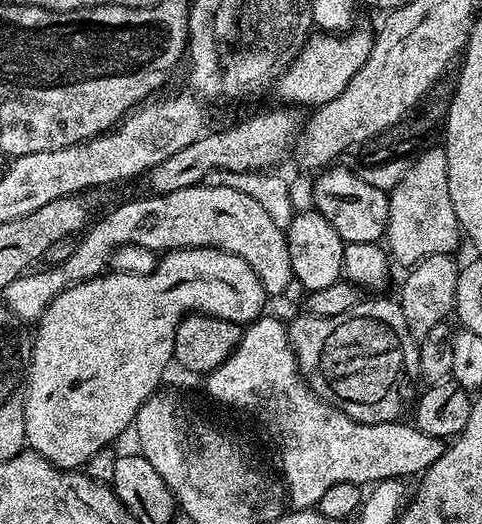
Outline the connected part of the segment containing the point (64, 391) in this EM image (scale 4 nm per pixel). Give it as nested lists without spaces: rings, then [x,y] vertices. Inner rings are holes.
[[[175,248],[171,252],[162,253],[158,257],[156,266],[152,272],[145,274],[144,276],[134,276],[133,274],[121,274],[120,272],[111,270],[106,274],[101,276],[94,276],[92,280],[82,280],[79,284],[70,284],[64,292],[57,294],[57,298],[53,298],[53,302],[49,302],[49,306],[44,310],[42,316],[39,317],[37,321],[37,327],[35,336],[33,332],[33,343],[31,344],[31,359],[29,361],[29,371],[27,374],[27,384],[29,387],[26,389],[27,401],[25,402],[25,434],[27,435],[26,447],[30,451],[41,454],[46,460],[55,464],[58,468],[64,470],[79,470],[82,469],[89,462],[89,458],[93,458],[93,454],[102,452],[104,450],[110,449],[112,447],[111,443],[122,434],[123,431],[130,429],[135,422],[136,414],[141,410],[141,406],[145,401],[150,398],[150,396],[156,395],[160,391],[159,383],[163,380],[163,375],[167,372],[167,367],[172,367],[173,361],[175,359],[175,351],[173,350],[173,338],[175,337],[175,331],[179,325],[179,321],[185,316],[192,314],[202,314],[205,316],[216,316],[217,318],[225,318],[225,322],[233,322],[234,324],[249,325],[253,321],[258,320],[260,316],[264,315],[265,309],[263,308],[269,303],[269,297],[267,291],[261,286],[261,278],[257,278],[257,274],[253,270],[253,266],[249,266],[249,262],[245,262],[245,258],[237,258],[237,254],[229,254],[228,252],[222,252],[216,248]]]

